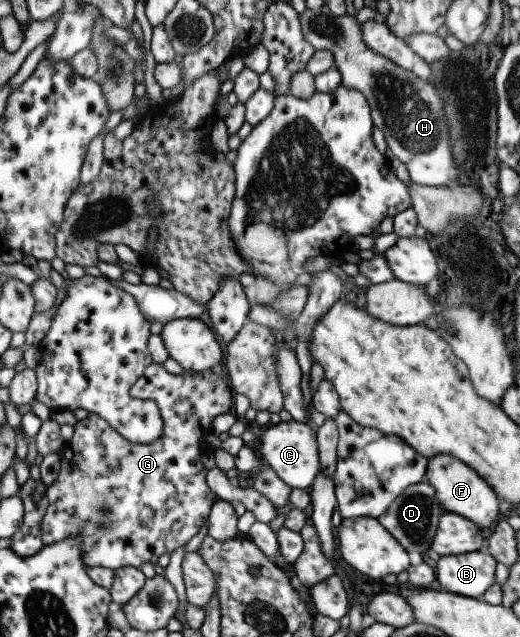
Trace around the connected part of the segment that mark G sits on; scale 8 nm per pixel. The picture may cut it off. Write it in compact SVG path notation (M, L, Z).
M152 363L144 369L143 375L130 387L129 396L139 400L155 402L161 422L163 422L161 435L149 444L135 444L121 437L112 427L109 427L107 422L104 422L101 418L97 418L95 414L89 413L86 418L76 422L71 439L67 442L63 442L61 446L61 455L59 456L59 460L61 461L59 473L55 481L49 484L45 490L48 505L46 506L44 515L39 521L42 543L44 546L51 546L54 542L59 542L64 538L70 538L78 534L78 536L80 536L81 560L84 562L84 566L87 567L101 566L106 569L115 570L126 566L139 568L141 563L147 561L154 564L156 558L161 556L161 554L165 554L165 552L171 554L172 550L184 545L189 538L203 526L203 523L206 522L211 505L219 501L219 498L214 496L213 493L209 491L209 487L205 485L205 473L207 471L201 463L201 454L211 448L206 443L206 437L212 434L210 424L213 418L219 414L231 413L231 392L226 388L223 376L213 373L211 369L201 370L201 372L183 369L183 374L173 375L161 368L161 365Z

